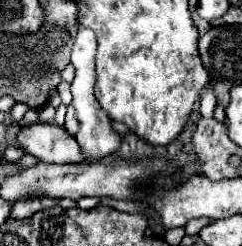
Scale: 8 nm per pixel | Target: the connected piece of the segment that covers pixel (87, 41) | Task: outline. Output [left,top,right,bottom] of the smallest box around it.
[71,24,121,162]

